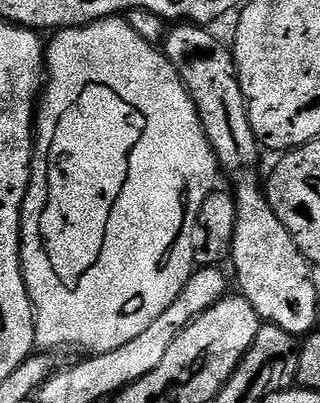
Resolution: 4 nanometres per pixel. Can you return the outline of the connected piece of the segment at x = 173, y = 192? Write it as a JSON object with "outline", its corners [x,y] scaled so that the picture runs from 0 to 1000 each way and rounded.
{"outline":[[[353,40],[322,45],[313,55],[288,55],[278,65],[228,65],[219,74],[166,82],[159,94],[144,114],[144,201],[131,216],[131,241],[122,246],[119,270],[106,283],[100,434],[94,437],[94,457],[75,489],[75,504],[63,519],[63,660],[75,670],[75,702],[100,747],[100,769],[113,779],[113,859],[138,873],[184,871],[184,859],[241,859],[244,866],[263,868],[250,873],[275,883],[328,878],[331,873],[356,873],[356,864],[381,864],[381,854],[406,854],[406,844],[419,844],[444,824],[456,824],[456,814],[469,814],[469,804],[481,804],[481,794],[494,794],[494,784],[506,784],[506,774],[519,774],[519,764],[531,764],[531,754],[544,754],[544,744],[556,744],[569,715],[581,715],[581,695],[594,695],[613,660],[606,596],[613,593],[619,526],[631,516],[631,496],[644,496],[644,486],[659,481],[678,459],[675,422],[681,424],[681,404],[675,382],[663,375],[659,357],[650,355],[650,340],[638,333],[606,248],[588,236],[588,221],[578,218],[575,201],[556,189],[544,159],[531,159],[525,141],[491,117],[469,112],[456,99],[444,99],[444,89],[431,89],[431,79],[419,79],[419,69],[406,69],[397,42]]]}

